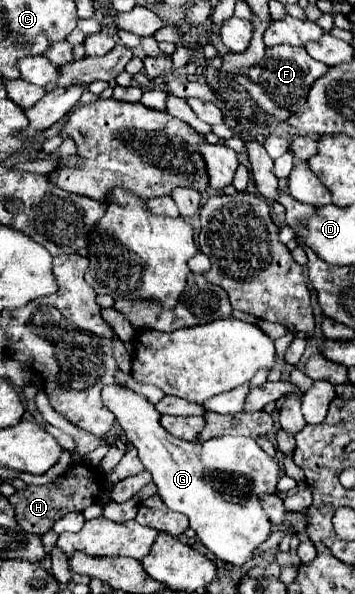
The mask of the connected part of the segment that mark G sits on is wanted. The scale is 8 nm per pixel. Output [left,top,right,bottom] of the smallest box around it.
[101,383,277,565]

